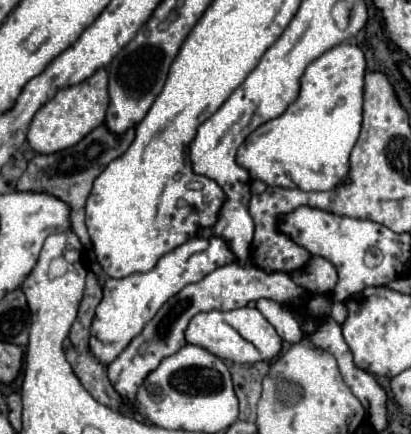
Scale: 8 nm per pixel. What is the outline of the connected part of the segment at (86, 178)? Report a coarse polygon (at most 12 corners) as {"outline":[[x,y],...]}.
{"outline":[[105,126],[55,154],[37,154],[19,192],[47,192],[71,208],[89,248],[83,204],[95,176],[135,140]]}

